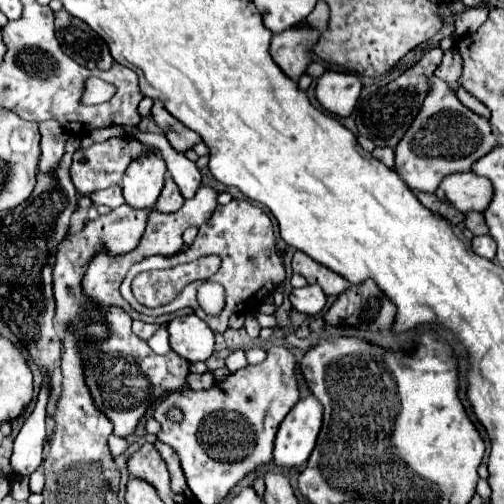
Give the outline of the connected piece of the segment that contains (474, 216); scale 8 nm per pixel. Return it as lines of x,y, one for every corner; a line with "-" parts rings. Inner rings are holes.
474,211
466,213
464,225
466,225
466,229
472,231
474,235
486,235
486,233
488,233
488,227
486,227
486,223
484,223
482,213
474,213

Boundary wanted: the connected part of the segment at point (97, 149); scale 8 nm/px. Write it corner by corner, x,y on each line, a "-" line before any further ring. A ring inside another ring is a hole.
114,137
114,139
108,139
104,143
94,143
90,145
88,149
80,149
74,153
74,159
72,159
72,167
70,167
70,175
72,175
72,183
76,185
76,189
80,193
94,193
98,189
104,189
104,187
110,187
110,185
116,185
122,181
122,175
126,171
126,167
130,165
132,159
144,155
146,151
152,151
154,147
148,147
144,143
140,143
138,139
134,137

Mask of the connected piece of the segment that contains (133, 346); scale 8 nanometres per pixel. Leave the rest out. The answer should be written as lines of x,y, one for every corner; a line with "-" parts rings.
110,307
106,311
106,319
110,325
110,337
102,343
84,347
86,359
86,383
92,391
96,407
114,423
114,435
126,437
132,435
138,421
146,413
146,409
162,395
182,389
186,385
188,361
178,357
174,351
166,355
156,355
146,341
138,339
132,329
132,317
118,309

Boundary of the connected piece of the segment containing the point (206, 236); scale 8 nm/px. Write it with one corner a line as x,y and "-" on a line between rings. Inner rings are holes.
232,199
228,205
218,205
216,211
212,213
210,221
204,223
198,231
198,237
196,241
184,249
182,253
176,253
172,257
148,257
140,263
136,263
128,275
124,277
122,281
122,297
140,313
144,315
162,315
162,313
174,313
182,307
192,307
194,313
198,313
200,319
204,319
208,323
208,327
212,331
220,331
224,333
228,329
228,317
234,315
234,313
246,313
254,307
258,307
264,297
268,297
280,283
284,281
284,265
282,265
282,259
278,255
278,251
274,249
274,231
272,231
272,221
270,217
258,207
258,205
252,205
248,201
238,201
238,199
-
206,255
218,255
222,259
222,265
218,269
216,275
212,275
208,281
216,281
224,287
226,291
226,301
228,305
224,307
224,311
218,315
218,317
210,317
206,315
198,301
196,301
196,289
200,283
190,283
172,303
168,305
162,305
162,307
146,307
146,305
140,305
136,301
136,297
132,295
132,279
142,273
142,271
150,271
150,269
170,269
170,267
176,267
176,265
182,265
182,263
190,263
198,257
206,257
-
246,303
246,309
240,309
242,305

